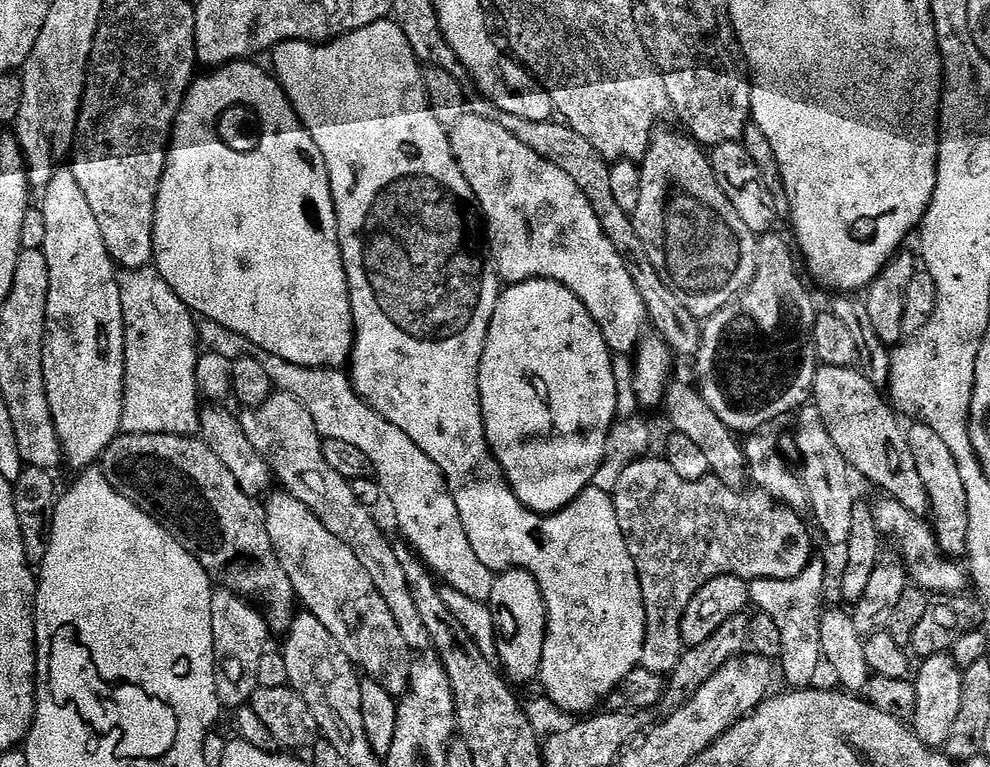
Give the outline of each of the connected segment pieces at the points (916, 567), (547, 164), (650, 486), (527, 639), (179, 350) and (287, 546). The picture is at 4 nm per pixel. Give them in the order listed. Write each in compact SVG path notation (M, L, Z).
M888 499L875 507L875 516L878 529L883 535L892 536L897 540L900 549L899 553L903 558L909 577L915 585L934 594L957 594L961 593L968 584L968 572L952 561L942 558L942 550L937 540L939 537L935 531L918 517L911 509L905 507L895 499Z
M465 114L450 128L450 137L460 173L488 219L487 243L496 244L500 240L501 246L508 248L508 252L504 248L497 250L497 262L504 264L509 260L512 264L532 264L522 273L523 279L557 280L565 284L588 307L591 316L604 312L600 333L608 344L609 352L635 353L646 332L644 322L649 319L647 307L643 304L642 294L635 285L625 257L604 232L600 216L592 208L586 194L559 165L526 147L509 130L504 130L496 121L488 119L487 115Z
M641 458L624 469L614 493L616 513L625 536L628 549L640 575L644 605L648 614L648 630L640 667L664 676L675 672L678 662L684 657L686 643L682 622L691 599L702 586L720 575L736 575L745 578L764 577L786 580L802 574L814 560L812 540L804 520L795 512L795 507L777 502L771 495L756 492L735 492L720 478L687 480L679 476L667 459L648 460Z
M505 570L493 579L490 607L495 613L495 631L500 638L500 660L503 671L513 681L533 680L540 675L544 638L548 635L548 610L538 582L523 570Z
M155 267L133 268L119 273L124 310L125 392L121 433L127 436L194 436L200 430L201 405L197 382L200 357L199 325L192 310L156 271Z
M283 490L266 504L266 512L270 517L270 542L281 566L293 582L293 590L299 603L304 603L308 607L305 609L316 616L318 622L326 626L326 630L330 630L330 634L334 634L343 655L364 676L373 676L390 695L396 696L395 698L403 697L410 687L414 652L400 633L399 624L391 613L386 598L376 588L376 576L372 572L368 573L369 565L362 559L360 552L346 540L334 535L325 521L319 515L316 517L304 503L301 497Z

